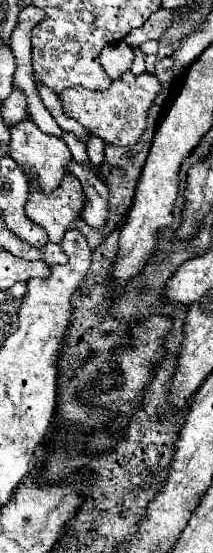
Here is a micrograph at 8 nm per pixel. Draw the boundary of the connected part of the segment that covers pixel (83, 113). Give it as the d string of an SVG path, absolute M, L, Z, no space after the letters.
M127 72L125 76L121 76L121 80L113 80L113 84L103 92L73 86L63 90L59 96L63 100L63 108L67 116L81 122L91 134L99 136L107 144L131 146L143 134L147 110L151 108L153 98L157 96L159 90L161 90L161 82L153 74L145 72L141 76L133 76L131 72Z

